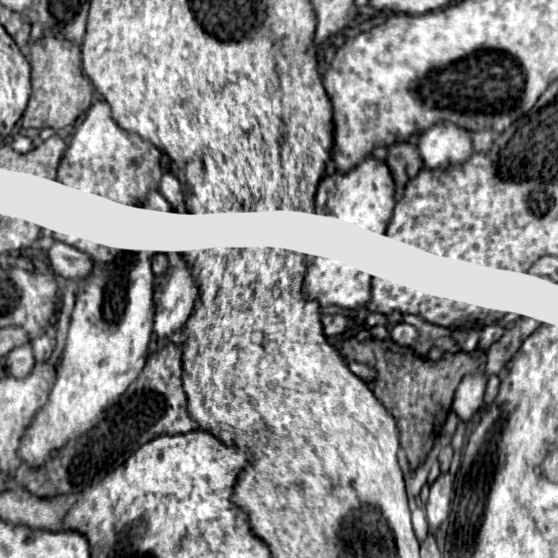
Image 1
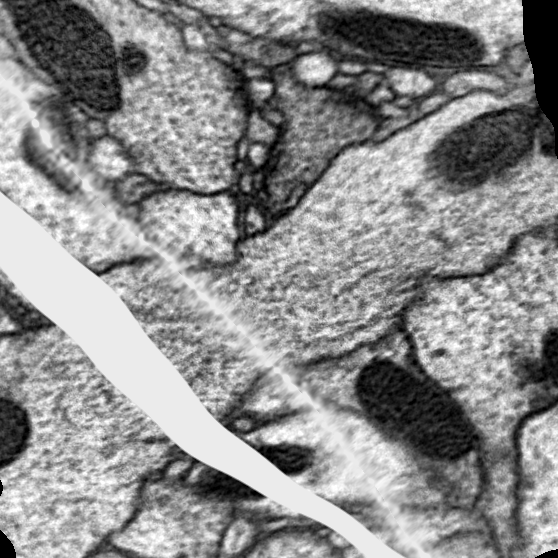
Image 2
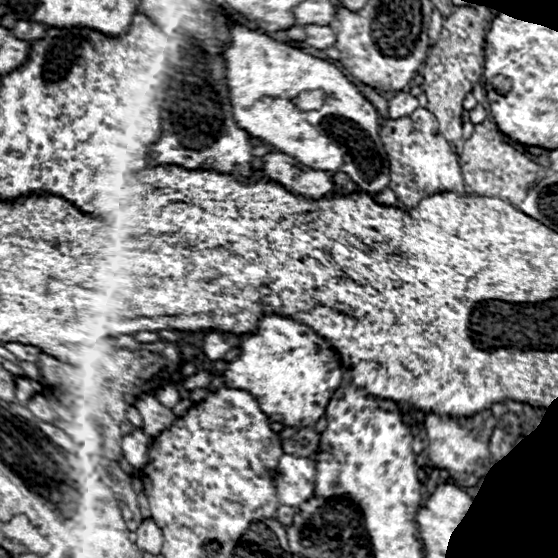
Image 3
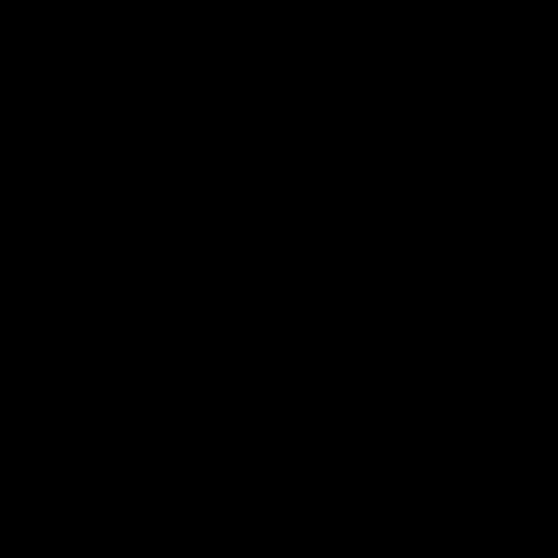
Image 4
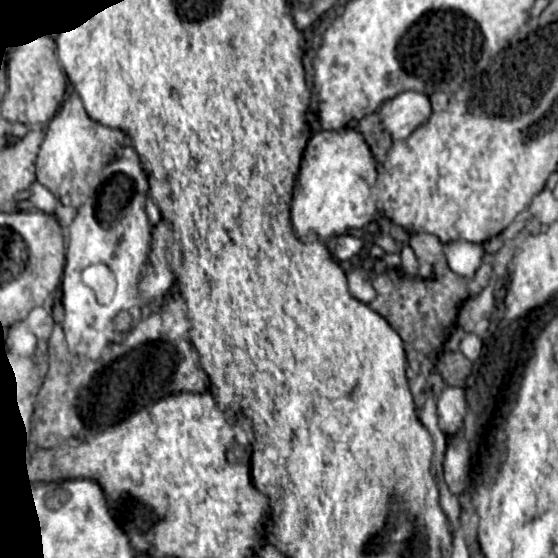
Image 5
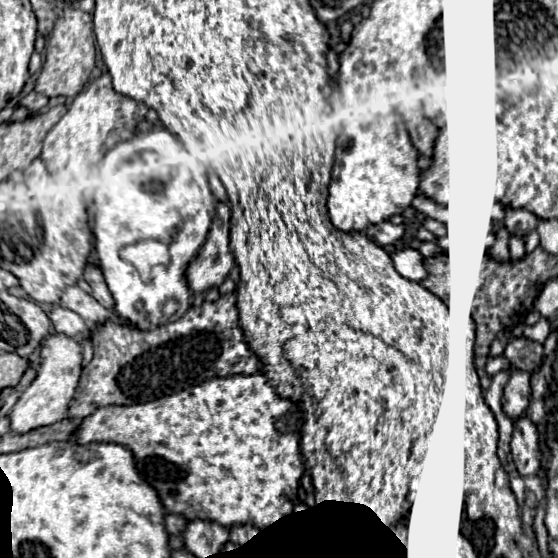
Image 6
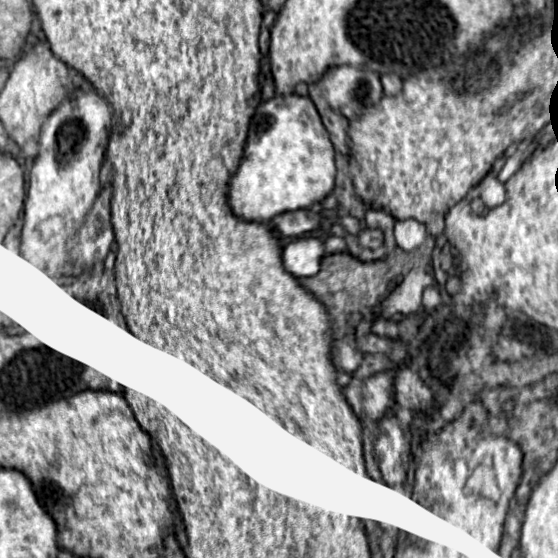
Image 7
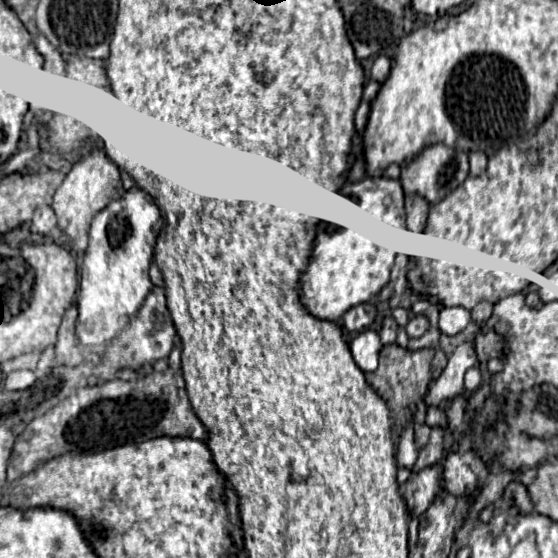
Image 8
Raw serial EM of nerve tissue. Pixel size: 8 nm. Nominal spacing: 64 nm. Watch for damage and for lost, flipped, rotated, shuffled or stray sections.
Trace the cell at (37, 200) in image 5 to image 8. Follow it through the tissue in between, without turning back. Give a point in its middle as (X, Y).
(44, 221)

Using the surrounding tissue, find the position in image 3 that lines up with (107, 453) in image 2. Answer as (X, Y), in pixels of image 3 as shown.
(422, 255)

